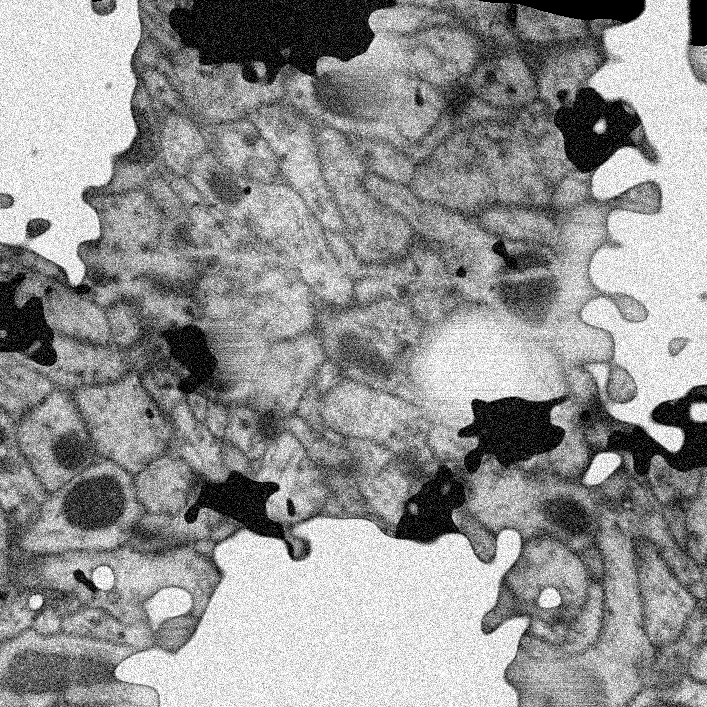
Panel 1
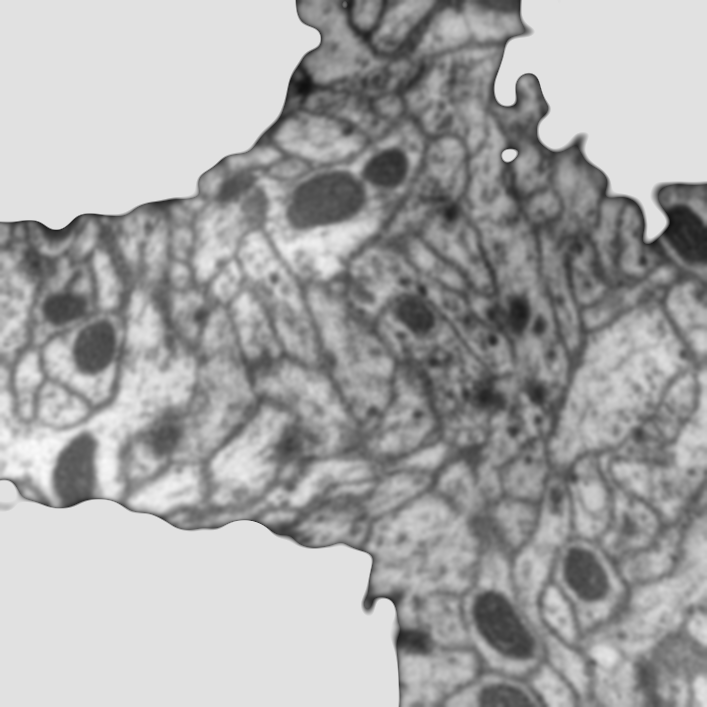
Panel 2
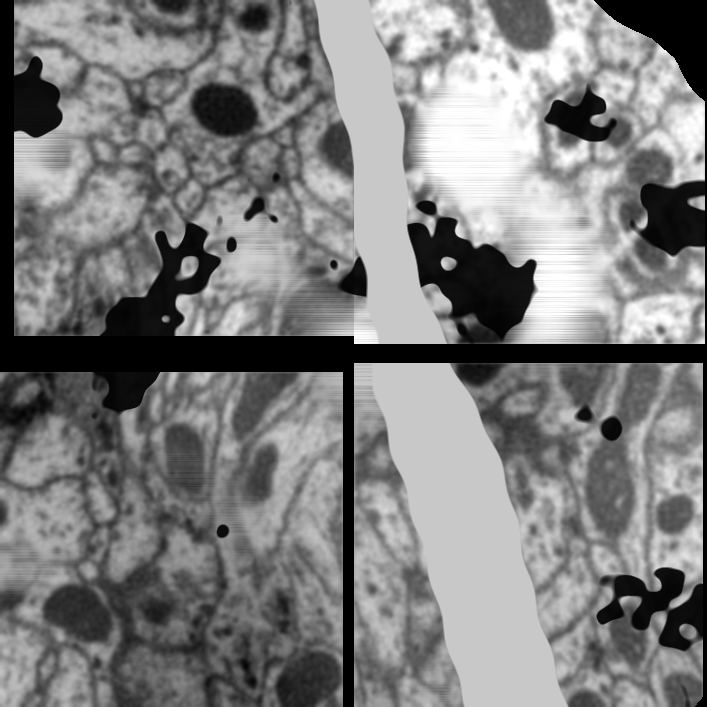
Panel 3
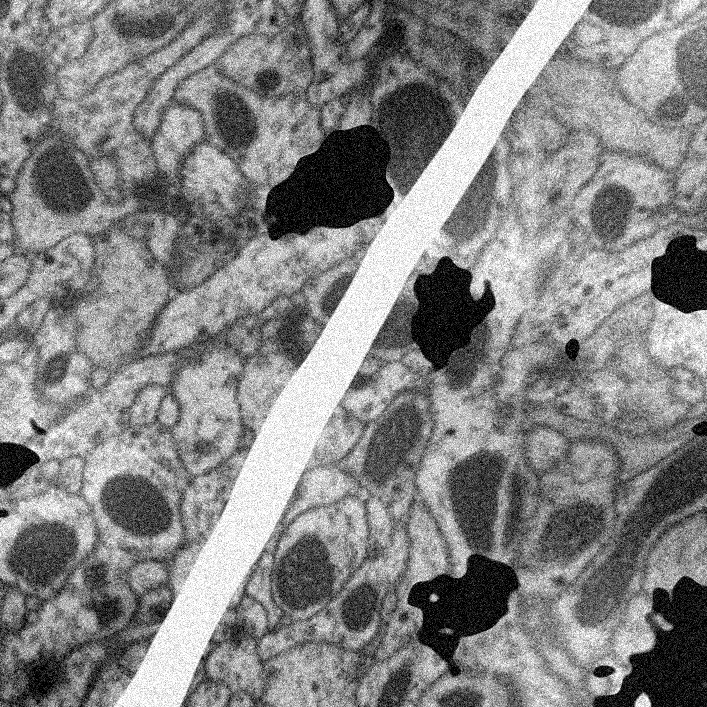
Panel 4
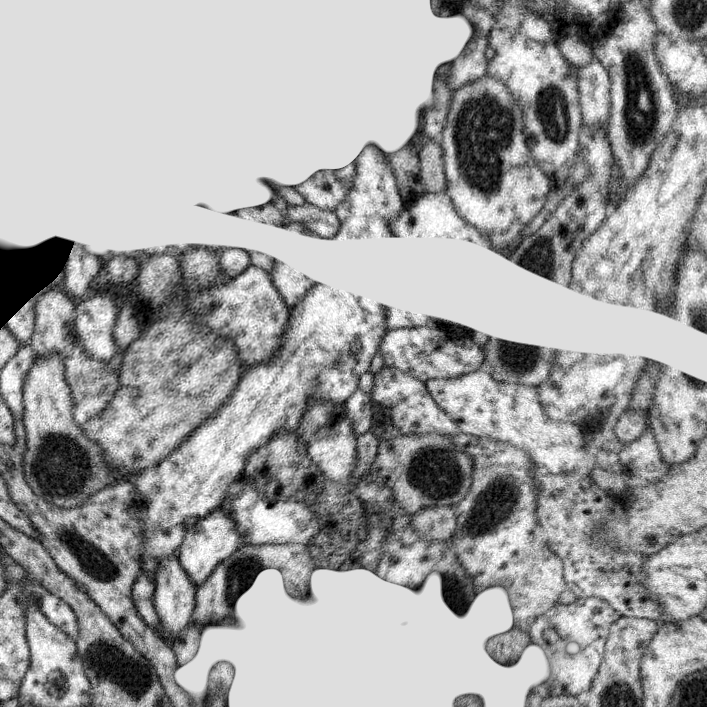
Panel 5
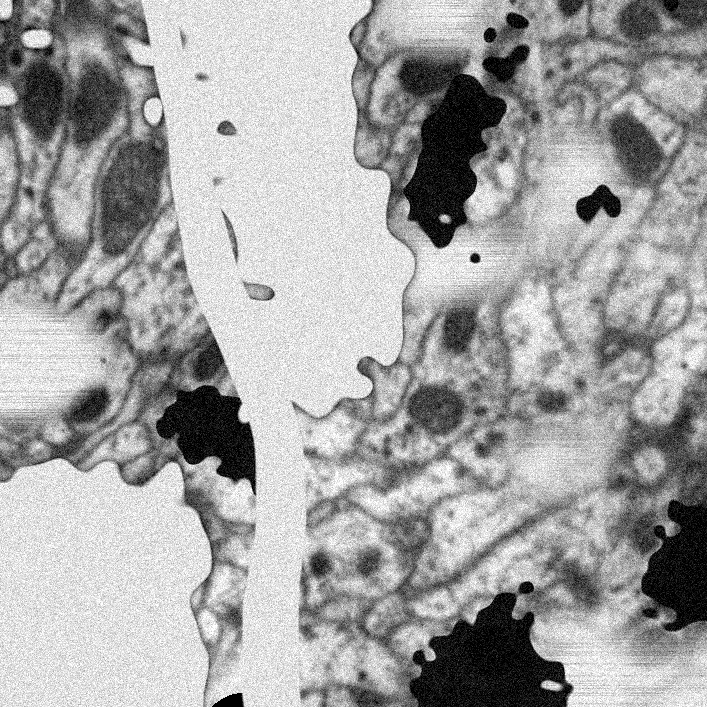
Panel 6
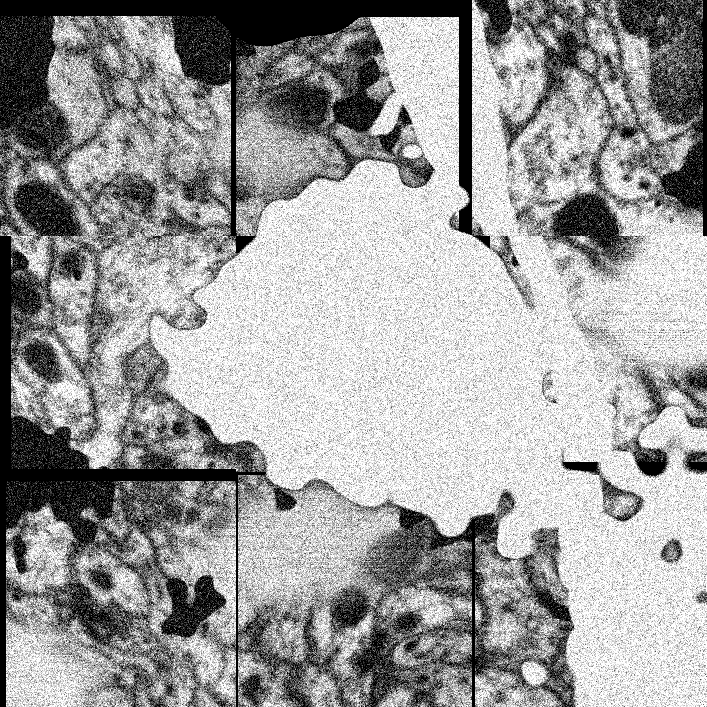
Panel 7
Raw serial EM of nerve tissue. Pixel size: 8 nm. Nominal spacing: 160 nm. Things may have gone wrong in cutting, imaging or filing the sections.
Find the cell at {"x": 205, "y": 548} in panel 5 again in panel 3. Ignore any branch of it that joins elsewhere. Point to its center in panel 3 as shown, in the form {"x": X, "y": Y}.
{"x": 47, "y": 447}

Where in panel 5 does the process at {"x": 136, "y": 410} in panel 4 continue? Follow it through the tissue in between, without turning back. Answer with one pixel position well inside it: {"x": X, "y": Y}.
{"x": 290, "y": 275}

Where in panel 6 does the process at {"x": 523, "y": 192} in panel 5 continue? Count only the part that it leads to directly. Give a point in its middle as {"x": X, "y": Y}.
{"x": 355, "y": 553}

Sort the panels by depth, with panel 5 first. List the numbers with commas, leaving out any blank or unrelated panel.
5, 4, 3, 6, 1, 2, 7

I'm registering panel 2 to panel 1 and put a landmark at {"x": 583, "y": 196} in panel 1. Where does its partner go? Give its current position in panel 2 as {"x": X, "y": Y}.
{"x": 604, "y": 295}

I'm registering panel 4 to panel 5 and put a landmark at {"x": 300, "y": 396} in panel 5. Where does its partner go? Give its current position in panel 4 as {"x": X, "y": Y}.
{"x": 208, "y": 295}

